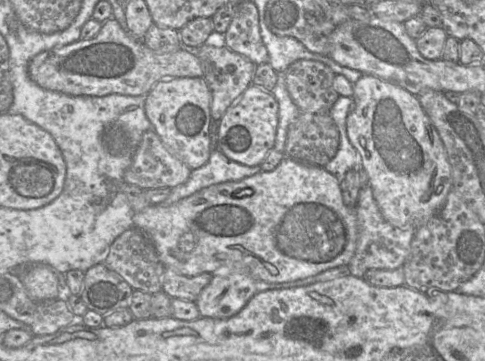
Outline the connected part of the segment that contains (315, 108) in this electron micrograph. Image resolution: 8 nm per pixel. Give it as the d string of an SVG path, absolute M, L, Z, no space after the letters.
M300 59L286 69L287 90L299 109L298 116L288 128L284 149L286 158L324 167L336 155L340 135L330 110L340 95L334 89L334 77L335 73L329 66L315 60Z

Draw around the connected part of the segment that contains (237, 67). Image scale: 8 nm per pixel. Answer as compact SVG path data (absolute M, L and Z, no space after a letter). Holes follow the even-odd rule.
M204 43L198 47L189 47L192 53L199 58L204 69L203 78L206 80L211 91L211 116L220 121L227 109L235 100L250 86L255 73L256 64L246 57L229 49L227 46L214 46ZM232 65L233 72L228 72L227 67Z

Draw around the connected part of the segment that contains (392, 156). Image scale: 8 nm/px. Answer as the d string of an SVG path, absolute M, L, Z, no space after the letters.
M363 74L353 87L347 136L369 177L374 199L391 225L417 228L442 208L453 186L444 144L412 93L369 74Z

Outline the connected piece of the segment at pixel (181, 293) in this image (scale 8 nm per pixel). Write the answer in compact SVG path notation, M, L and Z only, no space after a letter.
M166 268L163 274L162 290L171 298L196 301L212 277L213 274L206 272L196 276L185 276L172 268Z

